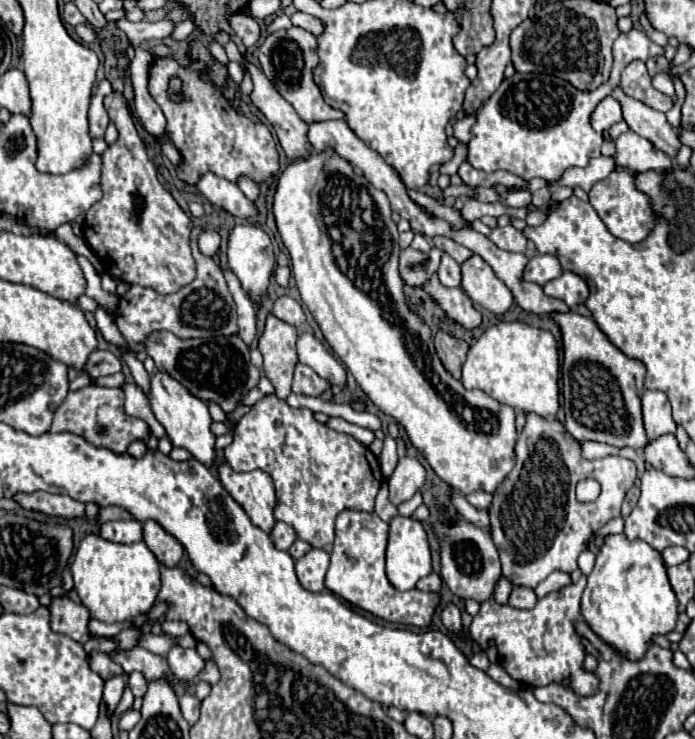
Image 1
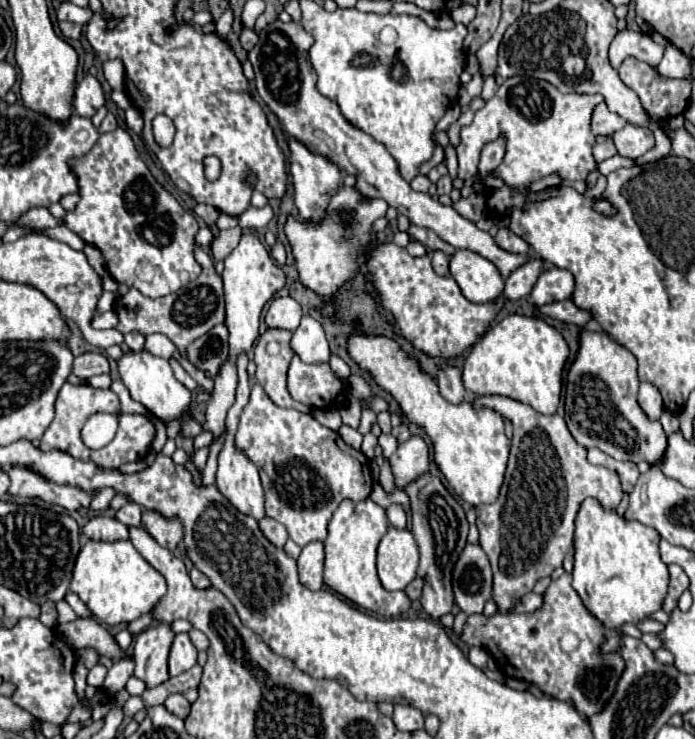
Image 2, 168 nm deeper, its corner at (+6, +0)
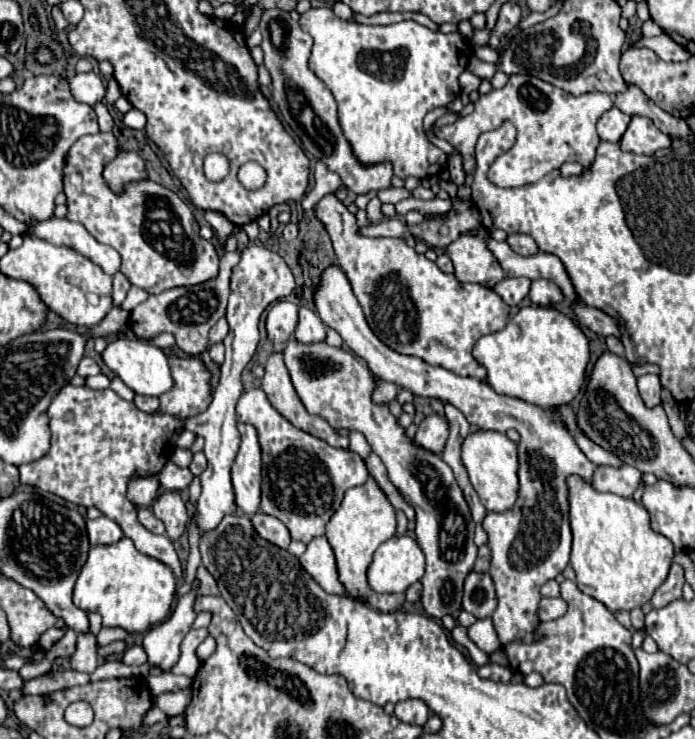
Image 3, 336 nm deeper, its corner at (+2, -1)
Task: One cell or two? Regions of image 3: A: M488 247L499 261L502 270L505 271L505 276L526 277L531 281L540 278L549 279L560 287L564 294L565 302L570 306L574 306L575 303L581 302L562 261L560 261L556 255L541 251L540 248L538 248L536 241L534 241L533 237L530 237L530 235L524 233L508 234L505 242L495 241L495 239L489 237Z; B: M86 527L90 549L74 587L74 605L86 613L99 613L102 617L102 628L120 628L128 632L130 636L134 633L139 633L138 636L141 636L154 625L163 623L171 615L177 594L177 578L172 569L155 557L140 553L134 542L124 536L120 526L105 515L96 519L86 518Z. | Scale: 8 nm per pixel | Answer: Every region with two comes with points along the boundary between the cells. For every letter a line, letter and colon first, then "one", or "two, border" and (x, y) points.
A: two, border (505, 242), (520, 254), (535, 254), (540, 250)
B: two, border (125, 536), (109, 544), (100, 543), (90, 546)

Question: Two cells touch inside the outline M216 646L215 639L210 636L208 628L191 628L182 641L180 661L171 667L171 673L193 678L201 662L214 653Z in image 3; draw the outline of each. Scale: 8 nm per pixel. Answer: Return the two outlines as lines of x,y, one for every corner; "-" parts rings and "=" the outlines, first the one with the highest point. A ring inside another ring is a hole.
191,628
186,633
181,644
180,661
171,667
171,673
193,678
201,665
201,661
196,656
196,649
208,635
208,628
=
209,634
196,649
197,659
199,659
201,662
208,659
208,657
210,657
210,655
212,655
212,653
214,653
216,650
216,646
215,639

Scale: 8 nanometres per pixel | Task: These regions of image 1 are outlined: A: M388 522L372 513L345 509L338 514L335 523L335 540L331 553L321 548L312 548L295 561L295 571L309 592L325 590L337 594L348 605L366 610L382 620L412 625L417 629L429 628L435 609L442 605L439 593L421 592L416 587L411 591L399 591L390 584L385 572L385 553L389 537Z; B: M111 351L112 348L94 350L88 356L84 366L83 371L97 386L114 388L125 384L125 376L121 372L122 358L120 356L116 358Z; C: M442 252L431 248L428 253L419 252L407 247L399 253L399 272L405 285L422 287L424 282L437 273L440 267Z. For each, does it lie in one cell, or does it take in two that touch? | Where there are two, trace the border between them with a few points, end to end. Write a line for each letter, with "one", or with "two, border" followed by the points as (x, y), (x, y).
A: two, border (329, 553), (328, 567), (324, 577), (324, 587), (326, 589)
B: two, border (120, 371), (96, 377), (92, 380)
C: one

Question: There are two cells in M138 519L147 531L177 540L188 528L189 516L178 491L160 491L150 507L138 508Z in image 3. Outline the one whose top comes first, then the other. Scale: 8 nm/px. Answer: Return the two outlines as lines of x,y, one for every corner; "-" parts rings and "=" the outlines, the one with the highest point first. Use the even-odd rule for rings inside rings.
160,491
150,508
154,516
163,521
170,540
179,539
188,528
189,516
180,492
=
150,507
138,508
137,517
140,520
140,523
146,527
147,531
150,531
157,535
167,535
163,521
157,519
157,517
154,516
154,513
151,511

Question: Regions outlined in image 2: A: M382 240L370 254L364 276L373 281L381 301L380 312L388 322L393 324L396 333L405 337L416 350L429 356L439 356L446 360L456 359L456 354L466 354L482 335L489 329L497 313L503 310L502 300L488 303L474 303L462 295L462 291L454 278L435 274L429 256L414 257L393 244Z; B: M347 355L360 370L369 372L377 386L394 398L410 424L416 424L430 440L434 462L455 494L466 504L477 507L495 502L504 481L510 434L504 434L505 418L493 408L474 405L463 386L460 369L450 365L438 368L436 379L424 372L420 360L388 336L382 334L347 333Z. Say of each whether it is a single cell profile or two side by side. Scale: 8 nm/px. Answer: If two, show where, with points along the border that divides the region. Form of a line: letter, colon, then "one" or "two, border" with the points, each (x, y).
A: one
B: two, border (435, 379), (440, 392), (450, 402), (459, 402), (463, 398), (468, 397)

